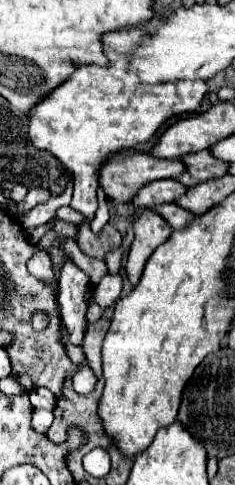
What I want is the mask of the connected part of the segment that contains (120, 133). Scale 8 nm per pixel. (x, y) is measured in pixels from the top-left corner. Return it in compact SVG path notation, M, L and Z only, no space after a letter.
M122 29L122 31L112 31L112 33L104 35L102 47L104 47L104 53L106 53L110 65L106 65L106 67L76 65L74 73L60 87L56 87L56 91L46 95L40 103L36 103L36 107L32 107L28 111L28 133L30 133L32 145L40 151L50 151L68 171L74 173L74 195L72 195L70 207L74 211L78 211L80 215L84 215L84 223L92 223L94 213L98 209L98 199L96 199L98 175L96 175L96 171L98 171L100 163L116 151L146 143L168 117L190 113L190 111L198 109L198 105L204 99L206 89L208 89L206 83L202 83L202 81L178 81L178 83L162 83L162 85L142 85L142 83L126 85L126 83L122 83L123 77L127 75L128 67L128 59L124 59L124 57L128 57L126 47L136 45L136 41L142 39L142 35L144 35L144 29L130 29L130 31Z

